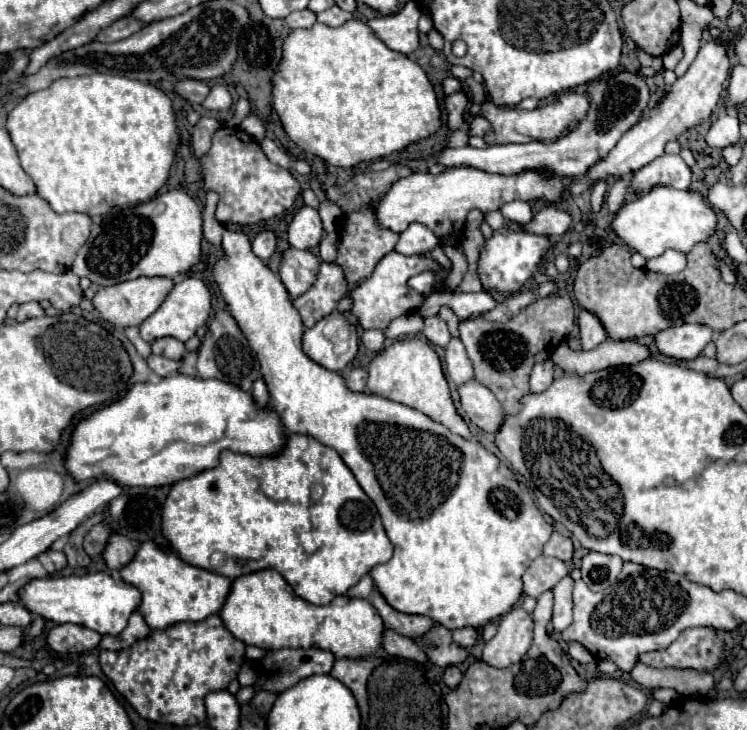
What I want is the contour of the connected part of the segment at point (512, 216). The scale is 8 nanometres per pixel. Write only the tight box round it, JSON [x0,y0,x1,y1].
[500,202,532,224]

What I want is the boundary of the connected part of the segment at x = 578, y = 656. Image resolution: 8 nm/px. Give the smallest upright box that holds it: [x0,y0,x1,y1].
[568,642,594,664]

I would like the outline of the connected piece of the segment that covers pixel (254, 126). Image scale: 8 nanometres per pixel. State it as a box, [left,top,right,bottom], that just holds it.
[240,112,266,142]

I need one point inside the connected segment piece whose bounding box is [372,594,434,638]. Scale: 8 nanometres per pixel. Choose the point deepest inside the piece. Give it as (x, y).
(412, 626)

